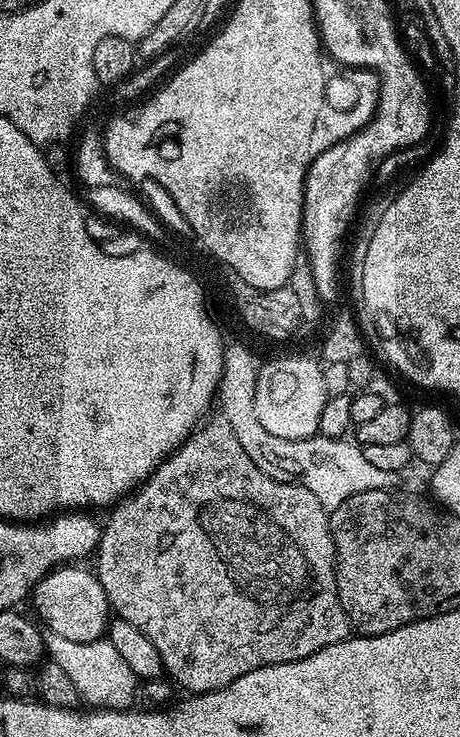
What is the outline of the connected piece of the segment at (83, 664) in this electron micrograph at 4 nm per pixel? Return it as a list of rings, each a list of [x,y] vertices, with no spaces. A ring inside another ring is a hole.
[[[45,631],[43,637],[47,655],[73,679],[81,699],[86,704],[89,703],[87,705],[120,711],[127,711],[135,705],[133,702],[138,698],[136,675],[120,657],[118,650],[110,645],[108,639],[101,638],[92,643],[76,643],[49,631]]]

